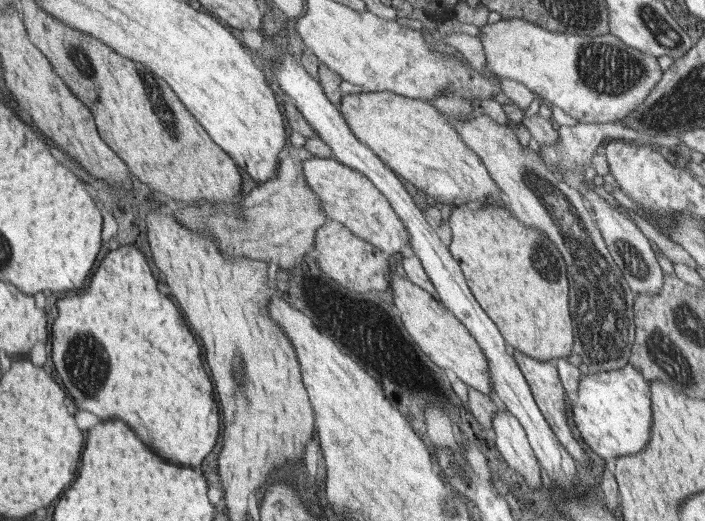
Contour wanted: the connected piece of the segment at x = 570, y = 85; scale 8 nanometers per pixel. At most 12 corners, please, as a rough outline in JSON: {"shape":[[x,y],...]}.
{"shape":[[480,26],[485,62],[580,123],[628,118],[658,59],[608,33]]}

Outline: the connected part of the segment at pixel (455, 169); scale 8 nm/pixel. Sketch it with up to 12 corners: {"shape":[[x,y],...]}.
{"shape":[[344,94],[348,127],[446,205],[501,194],[432,102]]}

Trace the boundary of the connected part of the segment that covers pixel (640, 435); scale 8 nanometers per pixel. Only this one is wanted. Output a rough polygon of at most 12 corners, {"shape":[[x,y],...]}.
{"shape":[[634,364],[581,377],[570,403],[600,458],[646,448],[651,392]]}

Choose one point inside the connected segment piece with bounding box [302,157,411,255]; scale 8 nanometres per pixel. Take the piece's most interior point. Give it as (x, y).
(346, 195)

